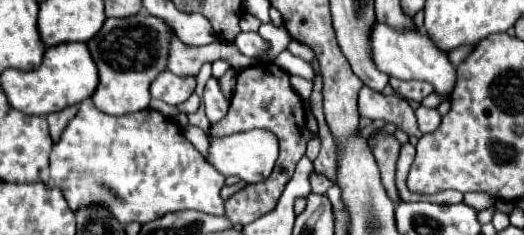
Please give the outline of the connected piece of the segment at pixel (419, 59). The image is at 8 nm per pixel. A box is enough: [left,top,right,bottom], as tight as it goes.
[370,21,456,95]

